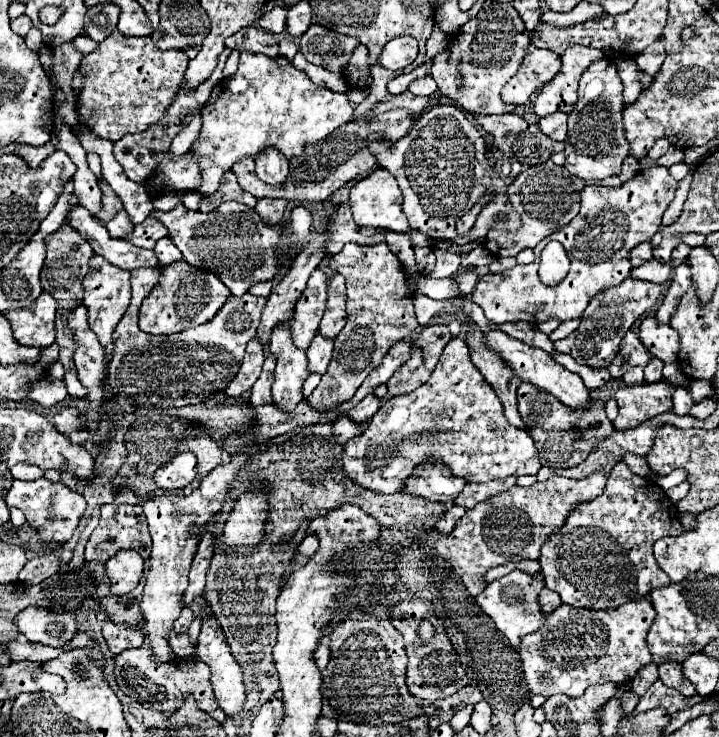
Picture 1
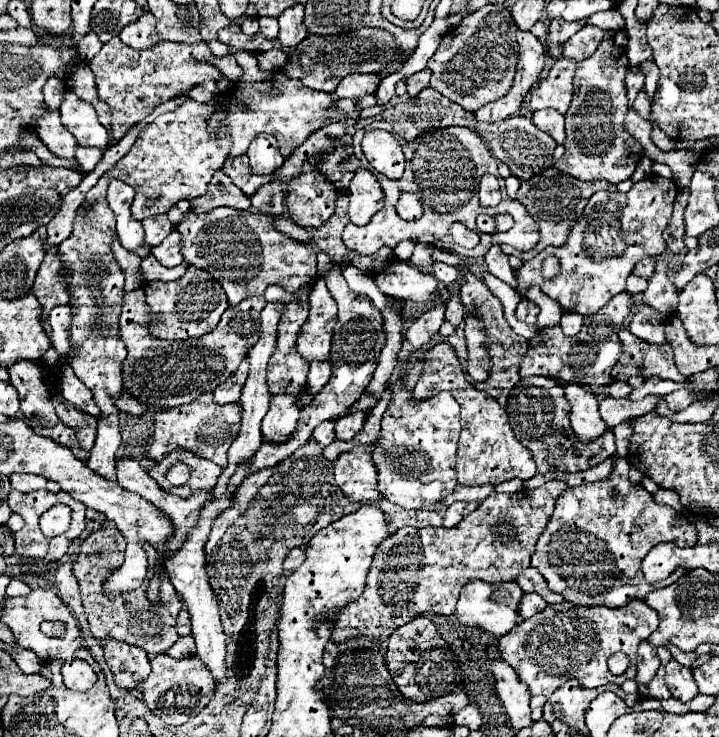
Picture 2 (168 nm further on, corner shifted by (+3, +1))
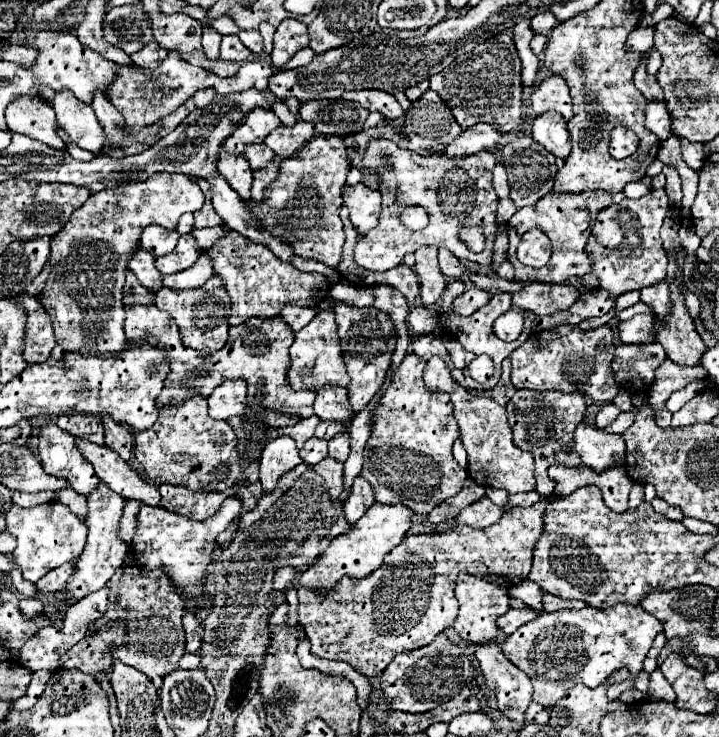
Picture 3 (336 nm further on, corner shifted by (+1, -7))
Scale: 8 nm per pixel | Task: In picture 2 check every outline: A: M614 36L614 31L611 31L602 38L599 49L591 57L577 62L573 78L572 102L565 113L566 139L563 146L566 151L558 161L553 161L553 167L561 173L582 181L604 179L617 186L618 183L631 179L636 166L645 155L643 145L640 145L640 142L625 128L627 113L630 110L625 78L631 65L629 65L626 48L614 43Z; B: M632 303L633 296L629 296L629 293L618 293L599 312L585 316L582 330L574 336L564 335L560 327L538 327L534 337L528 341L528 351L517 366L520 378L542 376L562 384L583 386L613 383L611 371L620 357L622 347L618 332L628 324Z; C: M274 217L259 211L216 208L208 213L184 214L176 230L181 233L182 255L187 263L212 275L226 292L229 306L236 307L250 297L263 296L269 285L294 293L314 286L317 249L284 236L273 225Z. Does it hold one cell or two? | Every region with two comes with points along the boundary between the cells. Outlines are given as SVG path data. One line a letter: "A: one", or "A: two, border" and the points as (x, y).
A: one
B: one
C: one

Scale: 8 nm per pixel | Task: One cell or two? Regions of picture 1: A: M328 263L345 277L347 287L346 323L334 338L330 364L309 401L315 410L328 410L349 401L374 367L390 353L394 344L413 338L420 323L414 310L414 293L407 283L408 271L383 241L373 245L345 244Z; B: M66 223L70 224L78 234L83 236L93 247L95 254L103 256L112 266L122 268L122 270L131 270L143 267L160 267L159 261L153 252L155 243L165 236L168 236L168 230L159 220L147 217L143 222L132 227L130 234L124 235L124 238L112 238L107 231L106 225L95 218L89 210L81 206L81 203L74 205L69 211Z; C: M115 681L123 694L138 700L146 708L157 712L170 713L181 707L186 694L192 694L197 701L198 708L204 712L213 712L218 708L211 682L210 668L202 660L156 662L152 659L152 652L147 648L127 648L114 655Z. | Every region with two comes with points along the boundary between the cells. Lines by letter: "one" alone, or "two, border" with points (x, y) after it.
A: one
B: two, border (124, 238), (133, 245), (151, 249)
C: one

